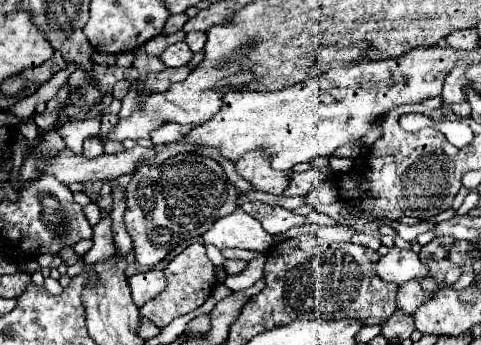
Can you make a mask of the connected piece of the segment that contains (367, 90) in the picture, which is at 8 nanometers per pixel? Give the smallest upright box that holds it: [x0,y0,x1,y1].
[19,45,463,185]

